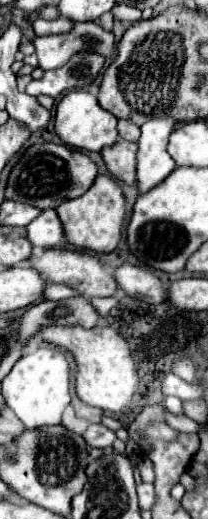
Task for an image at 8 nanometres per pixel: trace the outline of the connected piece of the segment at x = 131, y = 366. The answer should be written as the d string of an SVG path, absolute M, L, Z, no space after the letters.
M51 326L43 328L39 336L45 342L67 348L75 356L77 360L75 390L81 402L101 410L109 410L113 414L129 410L131 398L137 394L139 388L139 376L129 344L117 330L113 330L111 326L93 326L89 330L79 326Z

